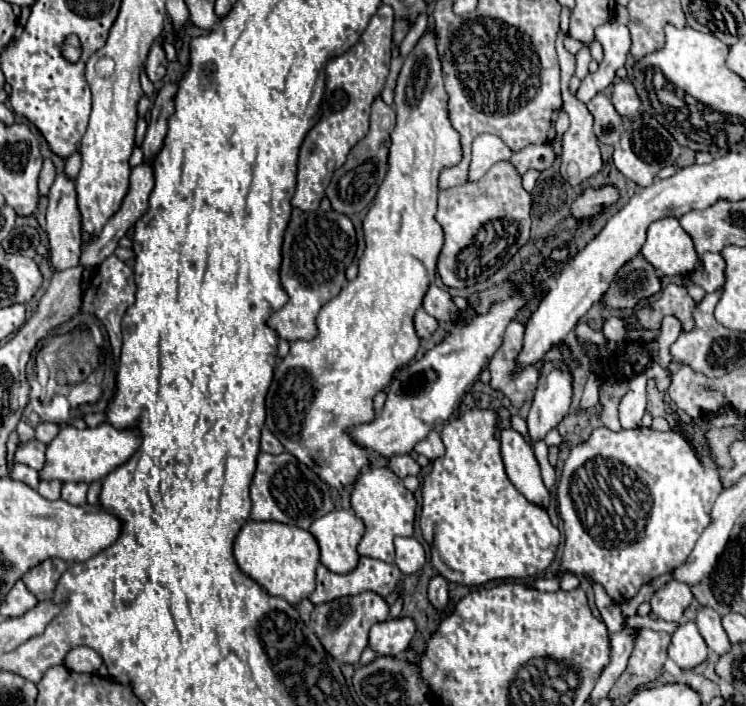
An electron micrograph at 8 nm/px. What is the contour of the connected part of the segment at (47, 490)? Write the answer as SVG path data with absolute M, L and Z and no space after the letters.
M42 480L38 486L38 492L48 500L58 500L60 488L62 488L62 482L58 482L58 480Z

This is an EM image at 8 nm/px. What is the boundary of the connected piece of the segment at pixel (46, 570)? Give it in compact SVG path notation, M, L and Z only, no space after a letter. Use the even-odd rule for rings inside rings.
M50 558L50 560L44 560L42 564L34 566L30 572L26 572L26 576L22 576L22 582L36 596L40 596L42 592L44 592L44 596L50 596L50 592L54 592L54 584L60 580L64 570L66 570L64 560Z

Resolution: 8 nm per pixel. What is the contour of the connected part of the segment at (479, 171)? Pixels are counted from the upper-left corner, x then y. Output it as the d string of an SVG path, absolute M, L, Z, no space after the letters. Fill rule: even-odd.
M494 134L478 136L472 144L472 164L468 168L468 182L480 180L490 170L492 164L508 160L510 156L512 156L510 148L506 148L506 144L498 140L498 136Z

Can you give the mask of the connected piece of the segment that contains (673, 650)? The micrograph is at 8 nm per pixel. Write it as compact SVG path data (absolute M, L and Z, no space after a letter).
M684 622L680 628L672 634L668 656L680 666L680 668L696 668L708 658L708 646L704 638L700 636L694 622Z

